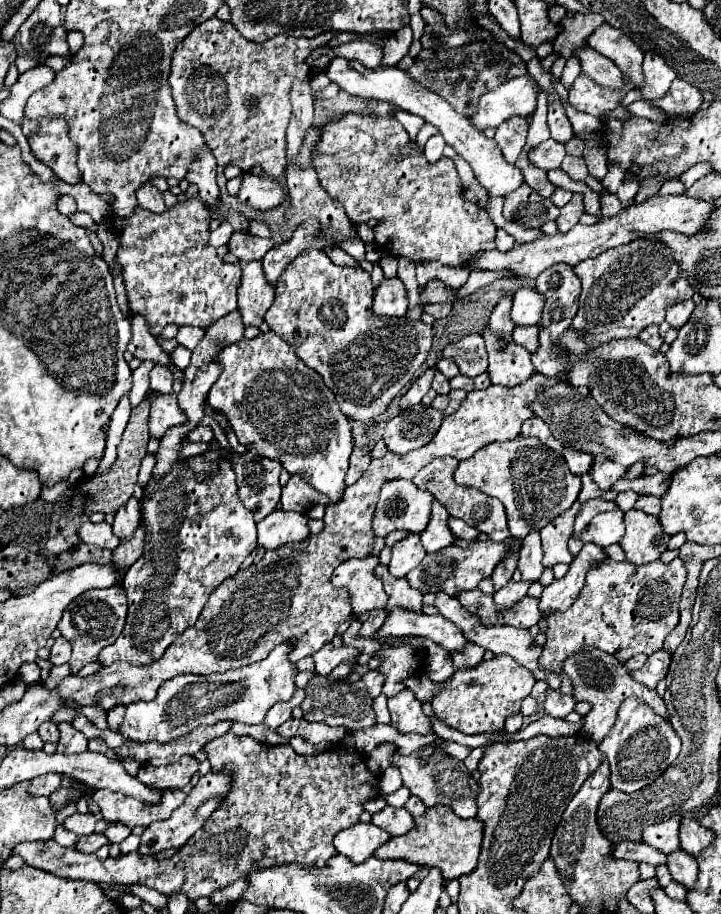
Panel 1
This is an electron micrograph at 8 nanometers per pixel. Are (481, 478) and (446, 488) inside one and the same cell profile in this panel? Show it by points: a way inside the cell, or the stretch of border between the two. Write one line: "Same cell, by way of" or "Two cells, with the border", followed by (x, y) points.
Two cells, with the border (460, 461), (454, 473), (456, 483), (461, 486), (476, 488), (487, 494), (487, 496), (498, 498), (503, 503), (506, 510), (510, 538)

